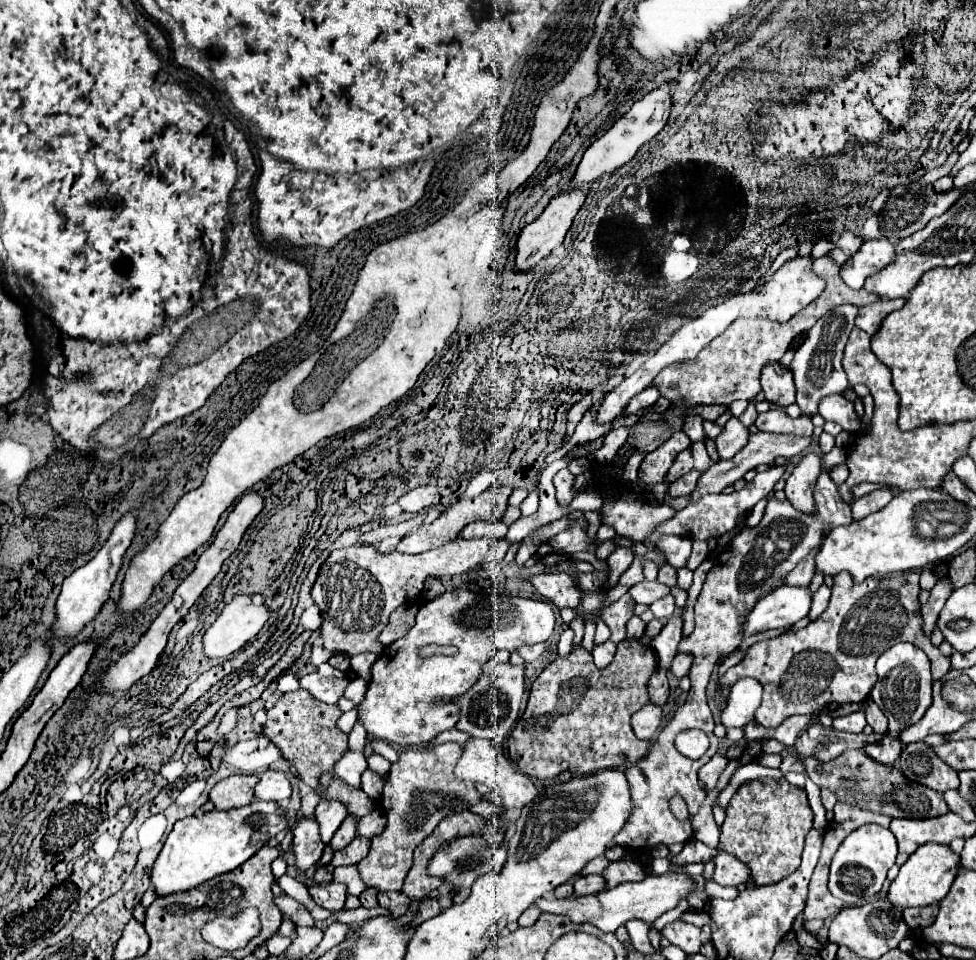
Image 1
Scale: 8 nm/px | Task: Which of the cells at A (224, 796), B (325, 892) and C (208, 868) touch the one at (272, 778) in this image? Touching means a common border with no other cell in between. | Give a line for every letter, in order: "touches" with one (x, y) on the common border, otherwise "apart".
A: touches (254, 787)
B: apart
C: touches (271, 801)

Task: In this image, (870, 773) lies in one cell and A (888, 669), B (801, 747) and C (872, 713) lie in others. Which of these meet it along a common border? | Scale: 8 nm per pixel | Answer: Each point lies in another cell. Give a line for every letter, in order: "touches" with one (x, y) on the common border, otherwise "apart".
A: touches (876, 760)
B: touches (829, 760)
C: apart

